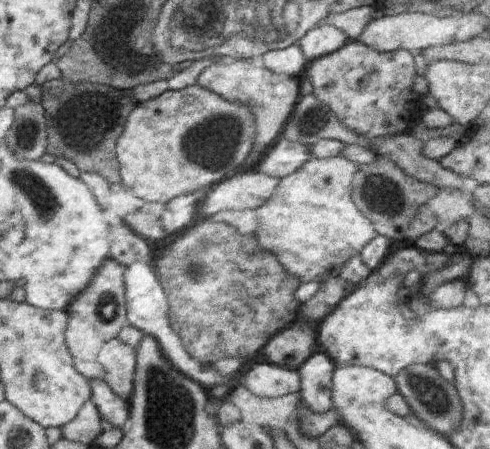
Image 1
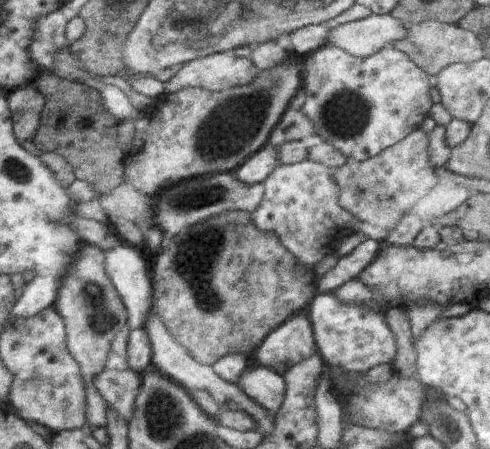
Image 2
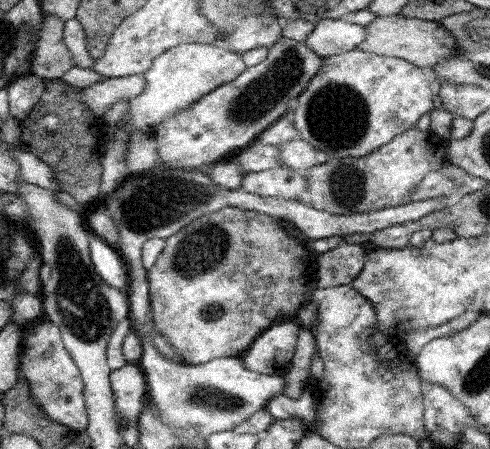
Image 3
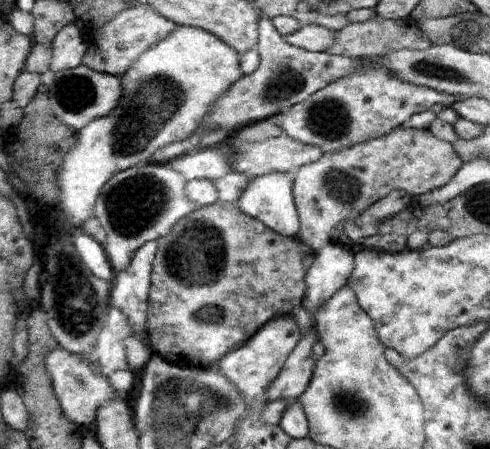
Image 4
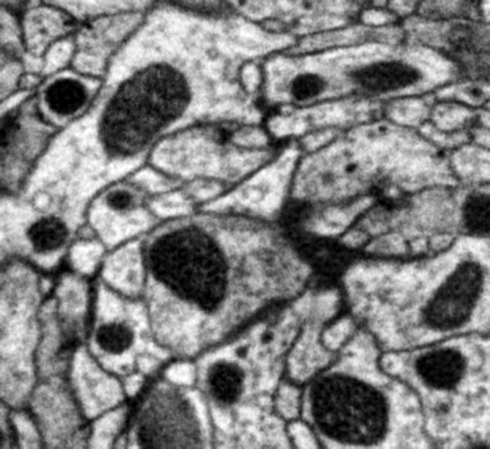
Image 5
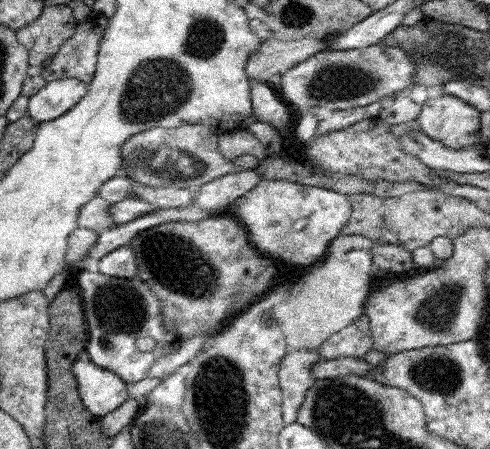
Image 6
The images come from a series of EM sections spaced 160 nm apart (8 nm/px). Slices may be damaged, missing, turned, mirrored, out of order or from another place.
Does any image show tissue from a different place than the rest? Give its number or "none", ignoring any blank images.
none

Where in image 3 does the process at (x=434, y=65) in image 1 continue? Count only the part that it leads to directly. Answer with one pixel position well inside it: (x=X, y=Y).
(x=468, y=102)

